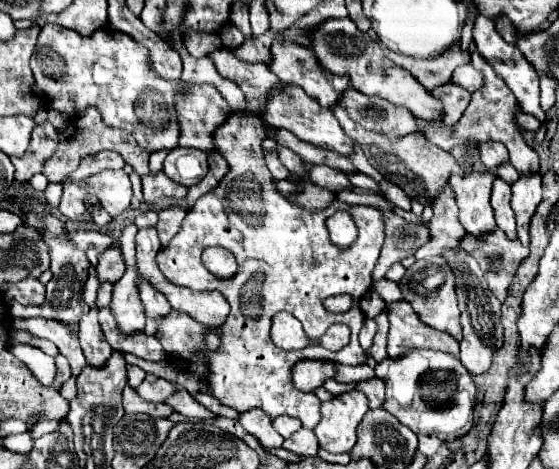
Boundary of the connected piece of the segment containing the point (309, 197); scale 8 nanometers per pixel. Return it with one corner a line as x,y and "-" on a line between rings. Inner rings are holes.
304,162
305,177
299,178
298,181
292,181
287,177
279,181
277,187
287,199
301,203
309,211
317,211
317,209
325,209
335,199
335,195
329,189
321,189
313,185
309,178
311,167
311,163

